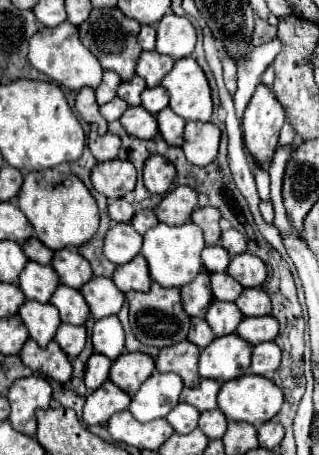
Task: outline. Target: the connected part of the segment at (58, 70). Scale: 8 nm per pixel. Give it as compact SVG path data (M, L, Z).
M68 20L62 22L56 28L48 28L44 26L42 30L38 30L32 38L30 38L30 52L28 52L28 60L32 62L32 66L46 74L48 78L52 78L56 84L66 86L68 90L78 92L84 86L90 88L98 88L102 82L102 66L100 62L94 58L92 52L88 52L88 48L80 42L80 32L78 26L70 24Z

